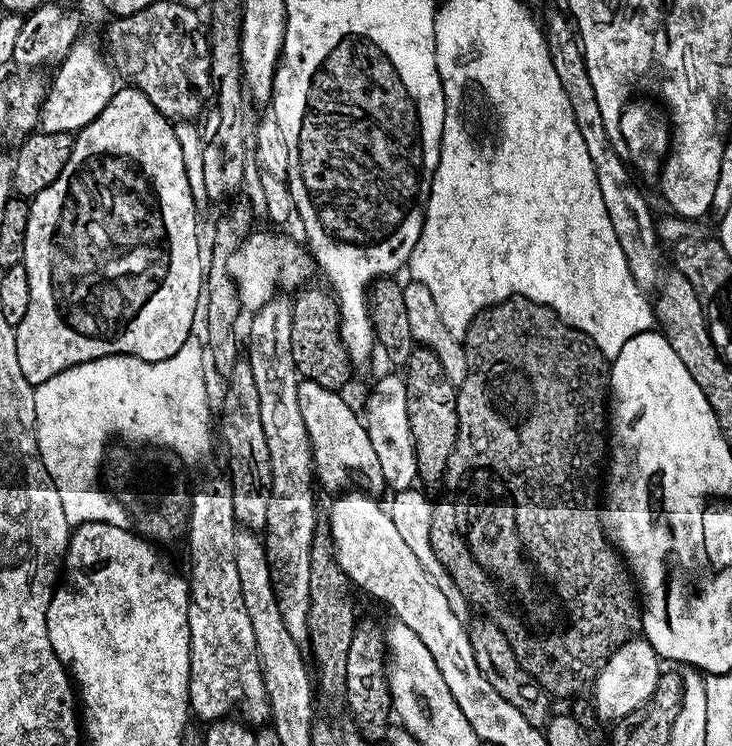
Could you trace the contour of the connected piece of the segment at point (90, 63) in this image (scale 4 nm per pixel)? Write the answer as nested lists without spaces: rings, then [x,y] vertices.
[[[77,42],[68,55],[59,61],[56,77],[51,77],[48,97],[40,110],[39,127],[45,132],[62,132],[85,128],[110,102],[118,80],[106,59],[92,44]]]

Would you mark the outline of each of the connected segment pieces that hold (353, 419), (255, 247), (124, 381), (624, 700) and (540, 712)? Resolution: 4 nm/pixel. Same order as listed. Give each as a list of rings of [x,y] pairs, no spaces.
[[[300,380],[298,386],[298,410],[302,414],[302,422],[306,422],[308,437],[312,443],[312,462],[317,477],[324,480],[349,480],[349,485],[363,490],[365,493],[376,494],[379,488],[385,487],[382,478],[382,465],[378,462],[378,454],[374,454],[374,445],[370,443],[370,434],[364,426],[363,419],[340,397],[341,393],[334,388],[318,386],[318,382]]]
[[[251,231],[246,234],[240,244],[236,245],[234,253],[226,258],[226,268],[229,279],[236,287],[241,309],[254,313],[266,302],[275,297],[276,283],[303,285],[314,272],[314,259],[307,247],[296,242],[292,237],[274,232]]]
[[[189,336],[182,350],[165,360],[143,360],[137,356],[103,356],[62,370],[54,374],[54,378],[35,385],[36,441],[42,466],[48,471],[48,477],[52,479],[64,505],[75,515],[77,512],[81,521],[93,520],[119,528],[129,527],[127,507],[111,491],[103,487],[100,489],[96,485],[102,480],[102,465],[113,443],[112,436],[121,436],[124,439],[121,441],[132,446],[167,448],[188,466],[198,463],[211,450],[212,436],[214,440],[214,408],[213,405],[212,408],[208,405],[208,384],[204,381],[206,348],[198,336]]]
[[[633,638],[619,648],[608,659],[596,675],[592,696],[596,699],[596,716],[600,720],[615,722],[626,714],[638,710],[656,692],[656,687],[662,675],[660,656],[643,638]]]
[[[479,619],[469,625],[468,636],[480,672],[504,700],[524,715],[527,722],[536,728],[543,729],[552,716],[552,710],[550,710],[552,698],[518,662],[517,655],[514,654],[509,639],[506,638],[501,628],[490,619]]]

